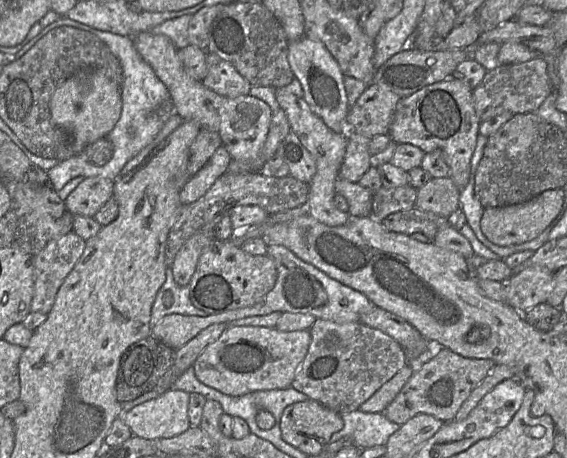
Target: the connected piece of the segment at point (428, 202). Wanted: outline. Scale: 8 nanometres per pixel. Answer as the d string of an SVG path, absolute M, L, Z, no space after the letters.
M450 177L432 178L417 189L415 208L444 218L460 210L460 190Z

